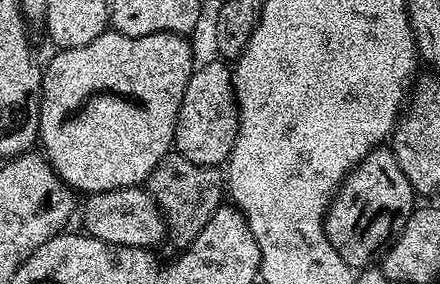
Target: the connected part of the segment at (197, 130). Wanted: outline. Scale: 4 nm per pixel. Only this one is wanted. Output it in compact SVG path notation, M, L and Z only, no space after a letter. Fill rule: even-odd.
M224 61L202 64L193 70L186 93L182 93L174 147L186 161L194 161L194 165L219 168L227 164L232 154L236 134L240 132L240 106L236 104L232 73L233 68Z

